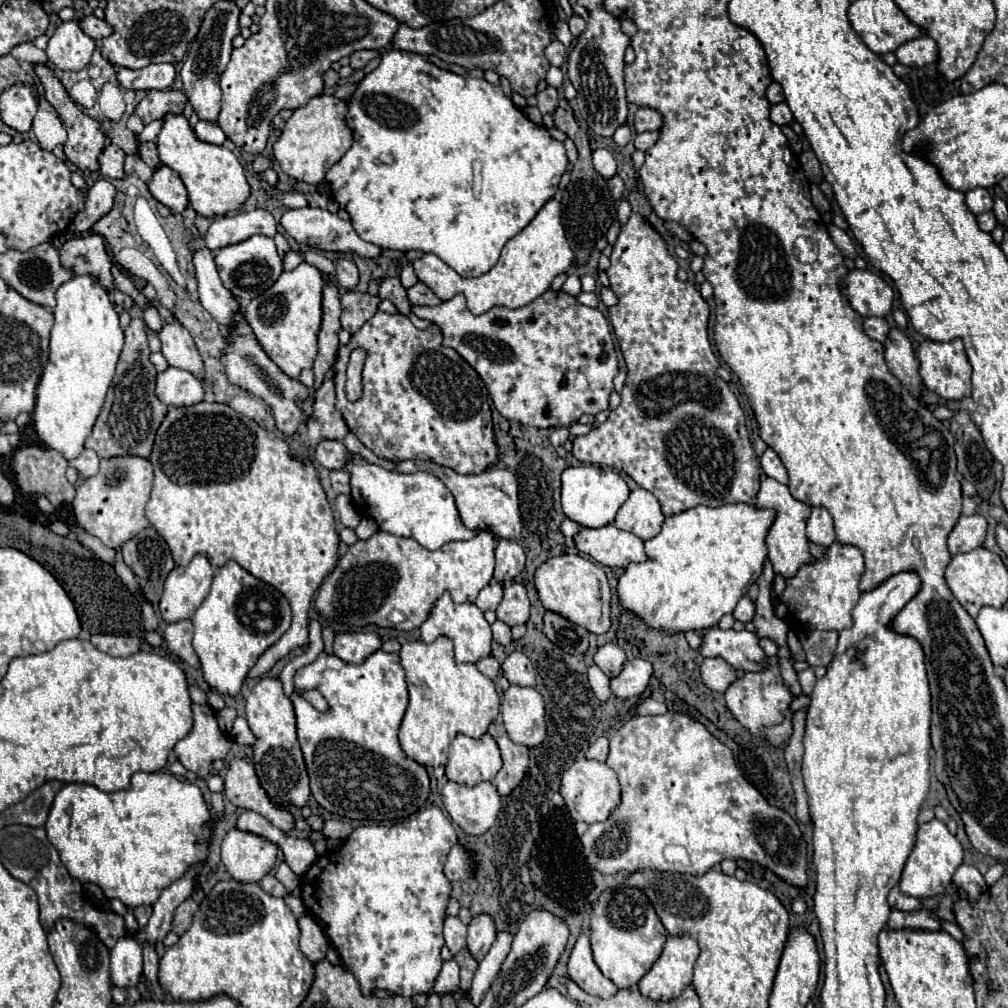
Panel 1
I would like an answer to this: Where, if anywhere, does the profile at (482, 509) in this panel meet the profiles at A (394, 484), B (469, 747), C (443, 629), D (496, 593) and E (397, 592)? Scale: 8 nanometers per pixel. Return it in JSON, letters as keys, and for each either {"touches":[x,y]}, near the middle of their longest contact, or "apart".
{"A":{"touches":[447,489]},"B":"apart","C":"apart","D":"apart","E":{"touches":[489,533]}}

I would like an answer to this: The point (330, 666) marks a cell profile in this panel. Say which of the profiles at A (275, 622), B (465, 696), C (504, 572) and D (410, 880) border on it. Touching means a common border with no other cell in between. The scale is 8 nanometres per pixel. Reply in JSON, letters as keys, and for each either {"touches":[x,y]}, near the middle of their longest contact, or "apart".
{"A":"apart","B":{"touches":[403,717]},"C":"apart","D":{"touches":[396,820]}}

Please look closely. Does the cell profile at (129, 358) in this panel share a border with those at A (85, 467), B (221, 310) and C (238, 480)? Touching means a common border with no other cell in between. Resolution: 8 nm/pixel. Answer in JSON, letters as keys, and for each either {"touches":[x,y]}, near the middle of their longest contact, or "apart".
{"A":{"touches":[94,450]},"B":"apart","C":{"touches":[156,431]}}

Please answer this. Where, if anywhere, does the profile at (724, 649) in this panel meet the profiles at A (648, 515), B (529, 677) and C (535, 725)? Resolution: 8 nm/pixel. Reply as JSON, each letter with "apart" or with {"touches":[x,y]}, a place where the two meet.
{"A":"apart","B":"apart","C":"apart"}

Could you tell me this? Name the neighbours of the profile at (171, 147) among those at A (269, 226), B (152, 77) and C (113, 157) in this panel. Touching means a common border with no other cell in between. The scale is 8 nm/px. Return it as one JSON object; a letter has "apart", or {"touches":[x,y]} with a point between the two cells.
{"A":{"touches":[222,215]},"B":"apart","C":"apart"}

